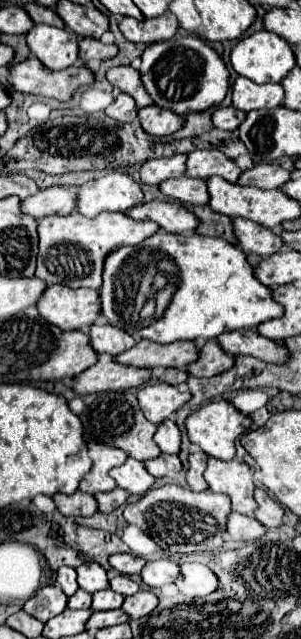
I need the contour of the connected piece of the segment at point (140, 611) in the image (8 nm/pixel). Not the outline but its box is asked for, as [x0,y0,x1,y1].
[122,592,158,620]

